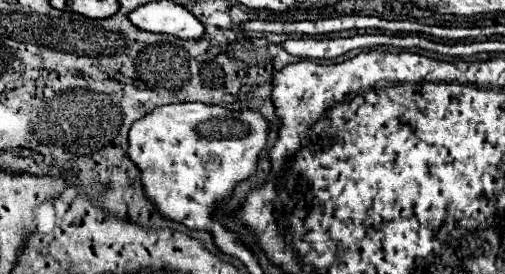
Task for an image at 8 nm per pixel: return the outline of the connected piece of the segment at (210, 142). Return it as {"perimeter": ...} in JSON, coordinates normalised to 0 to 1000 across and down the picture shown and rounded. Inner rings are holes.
{"perimeter":[[[404,376],[325,383],[261,456],[253,493],[253,573],[281,617],[281,675],[289,690],[289,712],[309,741],[325,792],[364,814],[376,836],[416,843],[424,858],[424,887],[444,923],[471,938],[475,887],[467,880],[463,850],[444,836],[444,821],[424,799],[424,763],[432,734],[448,734],[459,712],[463,682],[475,661],[487,661],[507,631],[515,558],[527,536],[531,478],[535,449],[507,405],[455,405],[436,383]]]}

